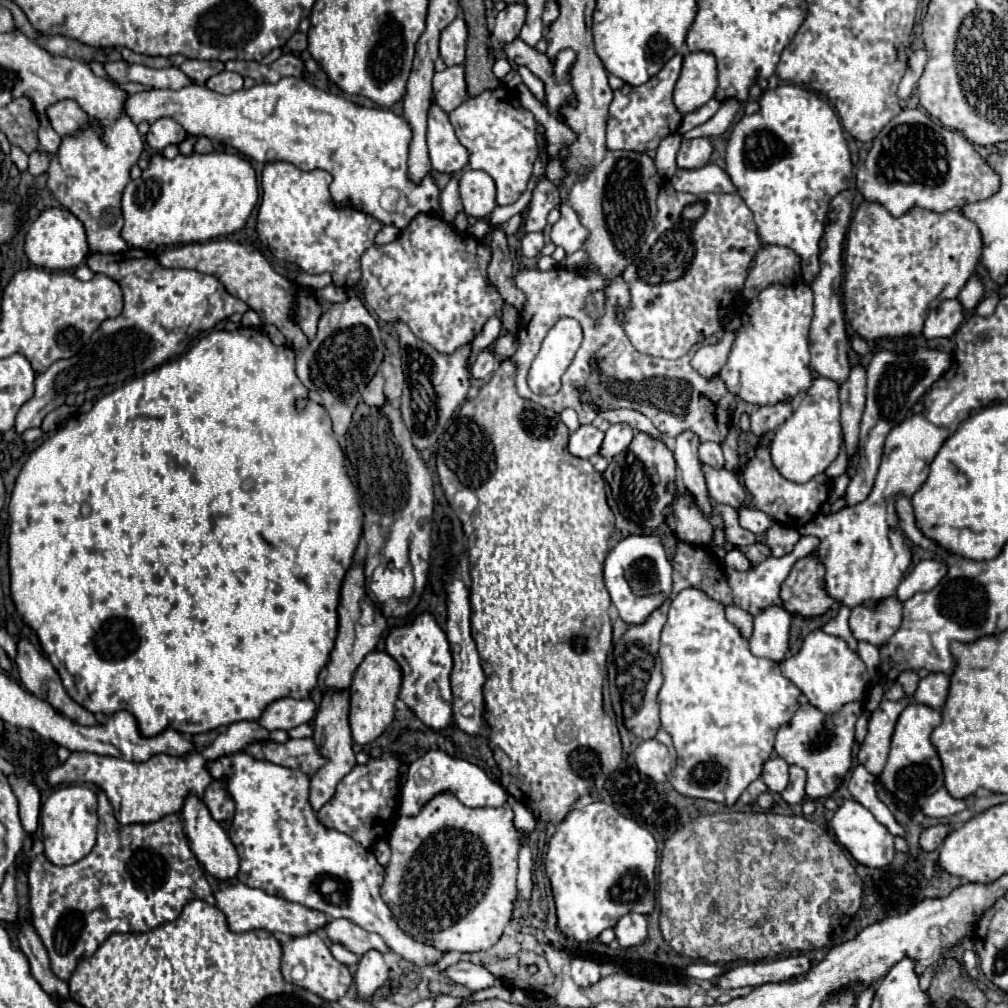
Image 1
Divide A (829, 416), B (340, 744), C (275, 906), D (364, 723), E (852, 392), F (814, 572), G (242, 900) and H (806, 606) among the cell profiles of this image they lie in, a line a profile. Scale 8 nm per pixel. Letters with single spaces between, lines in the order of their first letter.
A
B
C G
D
E
F H

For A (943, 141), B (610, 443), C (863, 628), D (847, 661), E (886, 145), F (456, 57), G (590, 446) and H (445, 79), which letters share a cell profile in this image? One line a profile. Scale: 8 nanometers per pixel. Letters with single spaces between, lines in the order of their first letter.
A E
B
C
D
F
G
H

